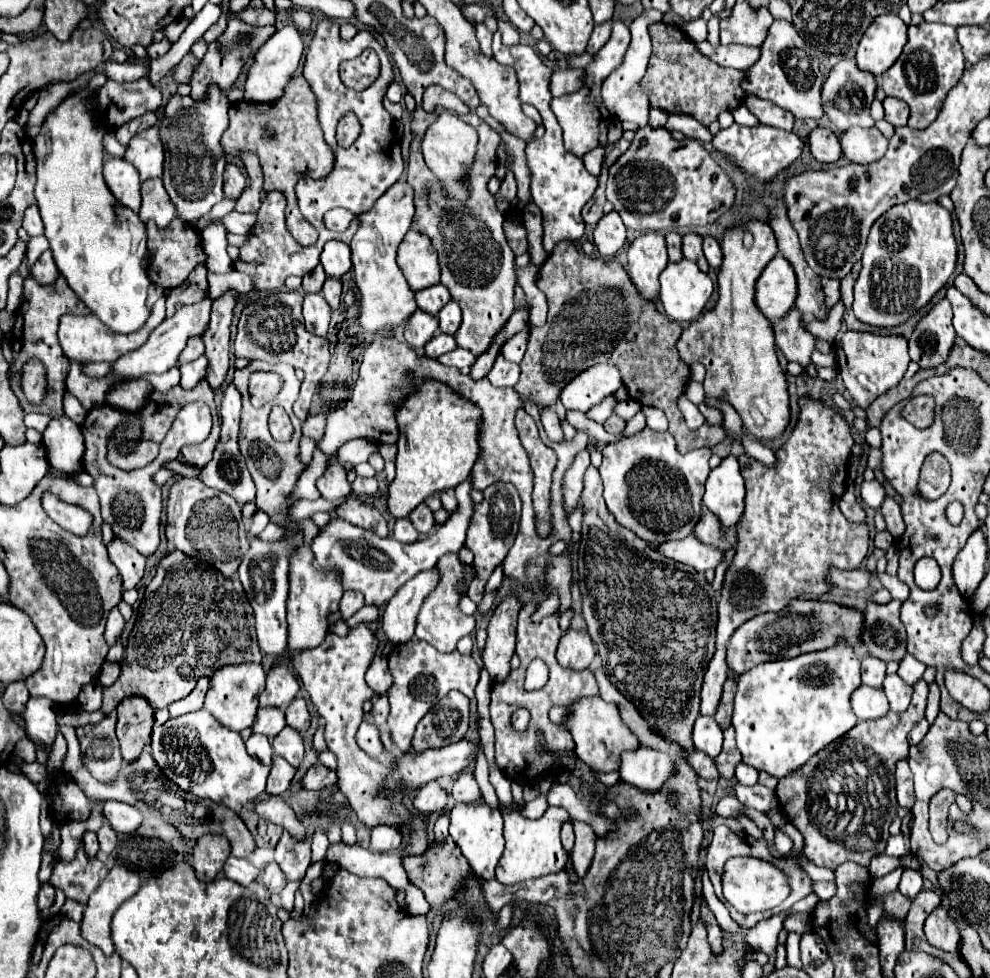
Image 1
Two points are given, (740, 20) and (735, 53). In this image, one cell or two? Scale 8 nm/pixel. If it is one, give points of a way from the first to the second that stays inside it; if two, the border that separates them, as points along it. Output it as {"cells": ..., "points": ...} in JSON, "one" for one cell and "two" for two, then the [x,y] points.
{"cells":"two","points":[[719,45],[730,45],[736,43],[743,44],[746,46],[760,47]]}

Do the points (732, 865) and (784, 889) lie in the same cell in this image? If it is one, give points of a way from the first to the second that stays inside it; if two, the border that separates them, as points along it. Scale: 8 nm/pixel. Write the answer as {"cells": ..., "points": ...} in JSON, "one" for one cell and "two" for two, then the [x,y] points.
{"cells":"one","points":[[770,896]]}

